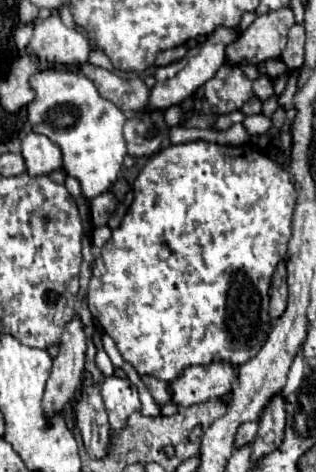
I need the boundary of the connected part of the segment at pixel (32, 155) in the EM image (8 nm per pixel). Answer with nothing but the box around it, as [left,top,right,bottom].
[21,132,61,176]

